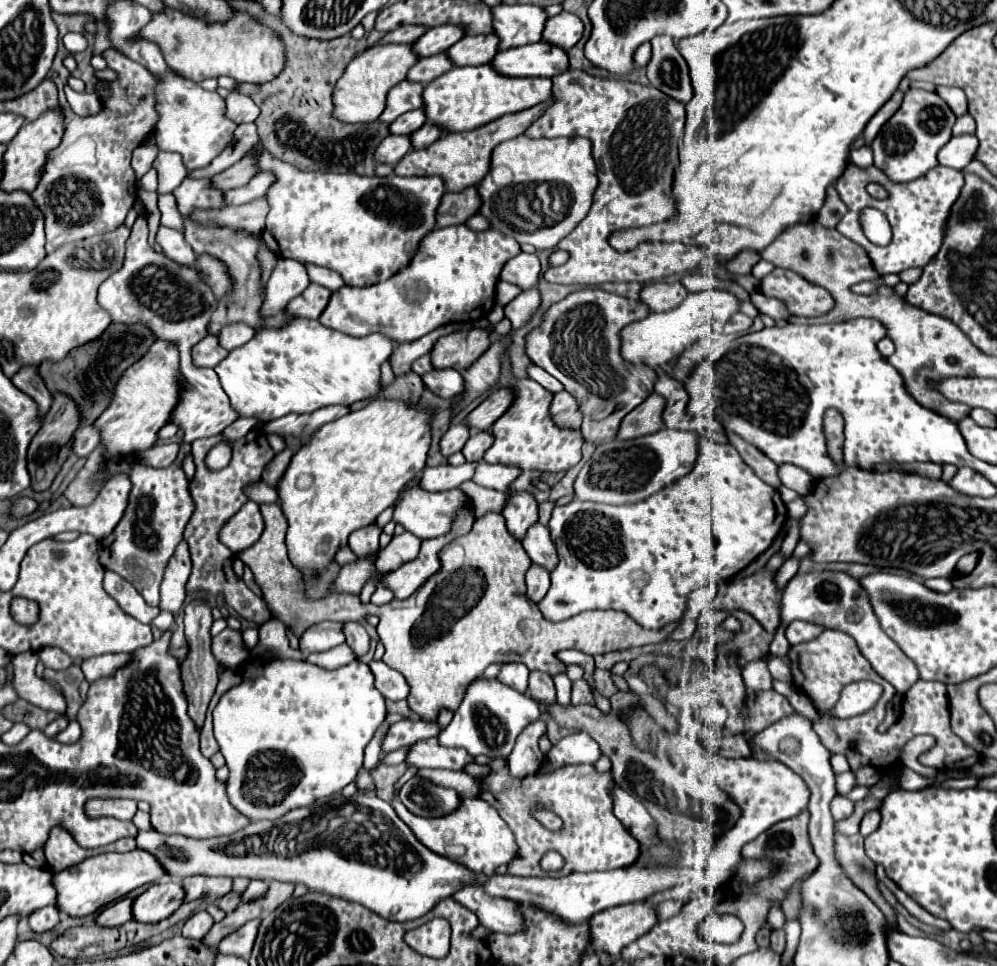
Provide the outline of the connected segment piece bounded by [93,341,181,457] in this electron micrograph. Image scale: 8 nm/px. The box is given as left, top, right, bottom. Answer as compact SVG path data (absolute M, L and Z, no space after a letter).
M155 341L151 349L137 361L125 375L121 375L111 405L93 423L101 431L101 447L105 457L135 455L153 447L157 431L167 423L179 395L181 375L177 371L179 355L171 343Z

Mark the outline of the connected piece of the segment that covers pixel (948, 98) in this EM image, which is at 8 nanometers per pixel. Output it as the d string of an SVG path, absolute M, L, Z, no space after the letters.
M938 87L937 93L951 107L953 113L959 117L968 112L968 101L964 91L955 87Z

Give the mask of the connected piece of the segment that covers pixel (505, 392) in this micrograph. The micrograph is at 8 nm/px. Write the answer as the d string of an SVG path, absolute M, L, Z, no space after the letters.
M499 389L495 393L491 393L485 401L481 401L465 419L469 429L475 431L485 431L489 429L509 407L513 399L513 391L511 389Z

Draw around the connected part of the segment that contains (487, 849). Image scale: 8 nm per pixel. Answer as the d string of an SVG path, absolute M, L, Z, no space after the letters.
M467 798L463 799L459 805L461 807L457 807L455 811L451 811L449 815L443 815L443 817L417 817L411 811L407 811L399 799L391 801L391 807L399 815L399 819L405 825L409 825L409 829L417 835L417 839L421 839L421 843L431 847L431 851L449 855L449 851L451 851L449 847L455 847L455 849L459 849L455 853L465 851L465 855L449 855L451 859L459 859L469 869L491 875L499 867L499 863L507 863L513 857L513 853L517 849L513 833L509 831L505 821L499 817L499 813L489 803L485 803L479 798Z

